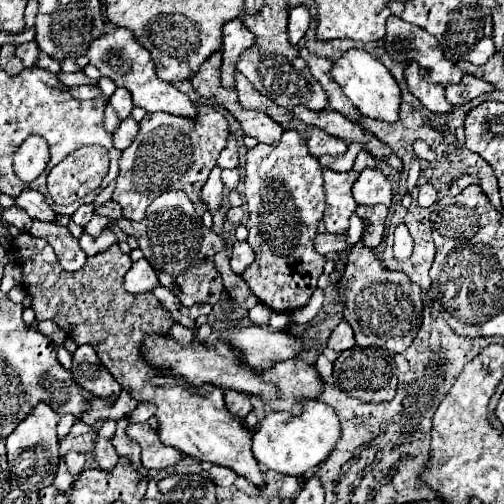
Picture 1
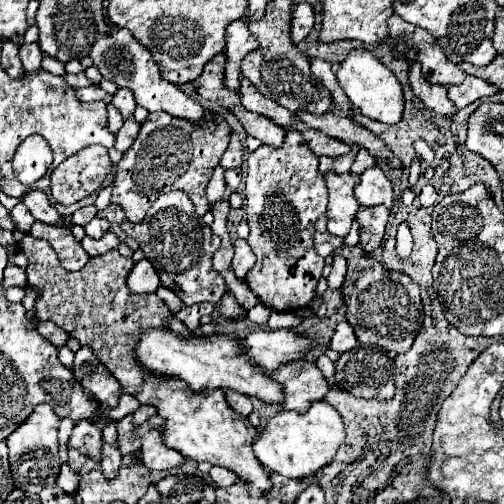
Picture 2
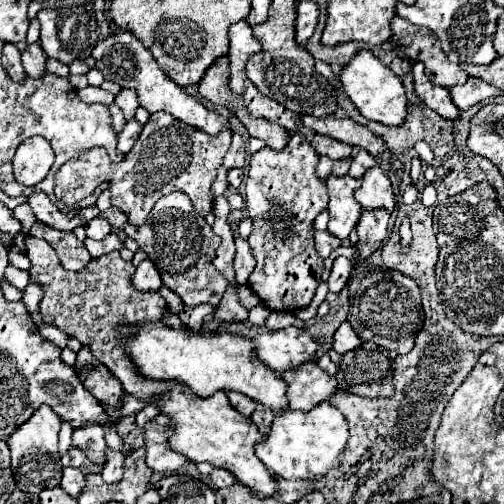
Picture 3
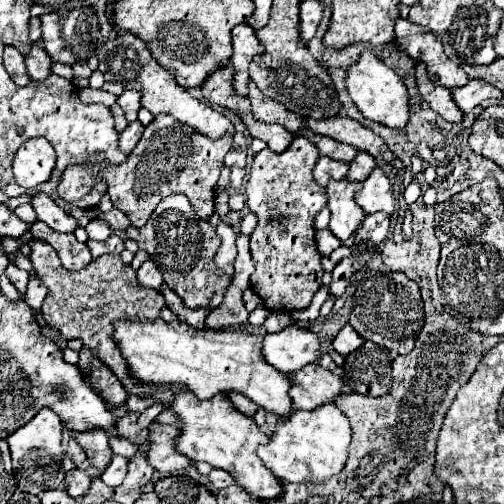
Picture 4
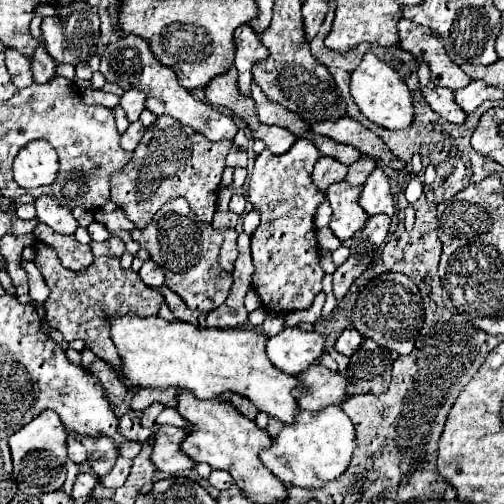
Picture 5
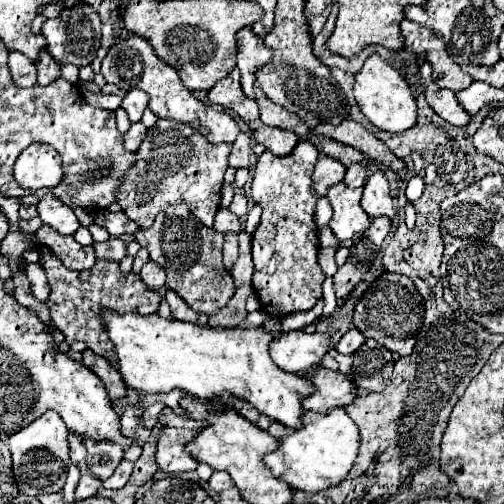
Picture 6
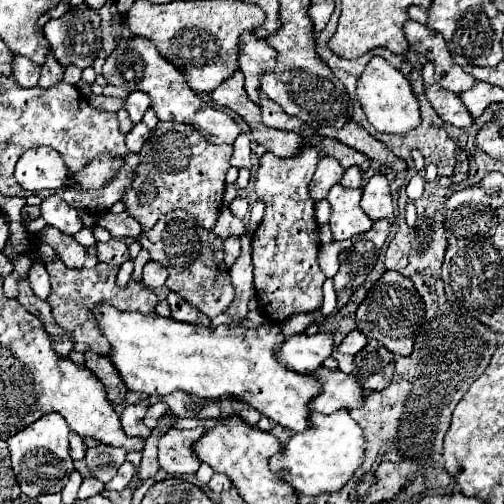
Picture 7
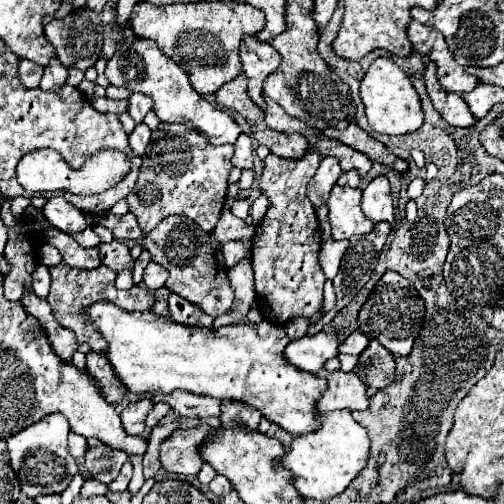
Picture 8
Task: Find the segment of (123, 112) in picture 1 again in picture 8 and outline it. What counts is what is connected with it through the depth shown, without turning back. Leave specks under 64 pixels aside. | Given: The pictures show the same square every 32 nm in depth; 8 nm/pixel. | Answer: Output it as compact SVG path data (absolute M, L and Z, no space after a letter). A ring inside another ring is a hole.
M134 92L130 98L128 98L128 114L132 116L132 120L136 124L140 124L146 116L146 112L152 110L152 98L140 94L140 92Z

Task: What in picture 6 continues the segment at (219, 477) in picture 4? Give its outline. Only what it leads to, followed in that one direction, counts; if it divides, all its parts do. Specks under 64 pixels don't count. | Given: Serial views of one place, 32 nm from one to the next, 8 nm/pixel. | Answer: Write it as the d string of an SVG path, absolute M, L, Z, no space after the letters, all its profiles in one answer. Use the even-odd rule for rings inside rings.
M214 472L214 474L210 476L208 484L210 484L210 488L214 488L216 492L222 492L222 490L230 488L234 482L232 482L232 478L230 478L226 472Z

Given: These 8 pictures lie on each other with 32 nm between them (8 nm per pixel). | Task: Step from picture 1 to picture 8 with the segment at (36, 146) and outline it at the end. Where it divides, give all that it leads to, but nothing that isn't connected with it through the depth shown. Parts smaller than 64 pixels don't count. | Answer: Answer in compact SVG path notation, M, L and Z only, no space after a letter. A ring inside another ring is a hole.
M40 148L36 152L28 152L22 156L22 160L16 166L16 178L18 184L28 192L56 192L56 190L68 190L74 194L98 194L106 188L114 186L126 172L130 170L128 156L122 152L112 150L100 150L94 154L80 170L72 170L58 152L52 152L48 148Z

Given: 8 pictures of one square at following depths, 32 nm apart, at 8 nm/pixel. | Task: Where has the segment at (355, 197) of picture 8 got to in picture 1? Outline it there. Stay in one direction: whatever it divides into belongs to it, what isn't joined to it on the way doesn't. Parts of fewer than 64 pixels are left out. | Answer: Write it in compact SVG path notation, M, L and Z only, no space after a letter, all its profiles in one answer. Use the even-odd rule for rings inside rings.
M322 170L324 174L324 194L326 194L326 212L324 212L324 224L326 232L338 234L348 230L348 218L356 210L356 202L352 198L352 184L358 176L358 172L332 172Z

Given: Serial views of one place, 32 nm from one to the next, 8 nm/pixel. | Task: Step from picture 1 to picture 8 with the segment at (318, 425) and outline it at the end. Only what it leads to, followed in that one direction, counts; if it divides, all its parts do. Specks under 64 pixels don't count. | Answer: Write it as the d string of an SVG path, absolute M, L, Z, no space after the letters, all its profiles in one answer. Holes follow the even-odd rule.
M336 410L318 416L320 428L302 436L294 436L286 454L280 458L280 466L290 470L292 484L304 498L332 498L340 494L352 478L366 466L368 460L368 434L352 418L350 410Z

